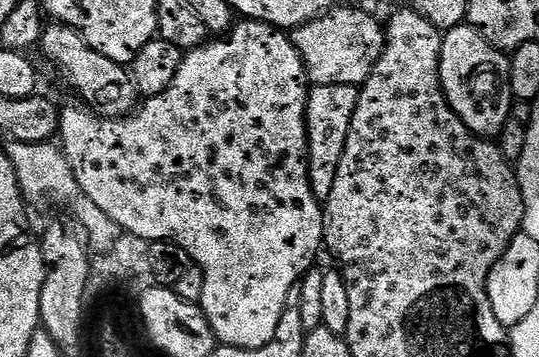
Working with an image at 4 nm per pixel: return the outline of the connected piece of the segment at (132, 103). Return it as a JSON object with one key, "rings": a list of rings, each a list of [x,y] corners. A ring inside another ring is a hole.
{"rings":[[[59,23],[45,24],[38,49],[60,68],[61,75],[80,92],[79,100],[93,113],[102,117],[126,117],[137,108],[138,94],[131,72],[90,48],[76,29]]]}

